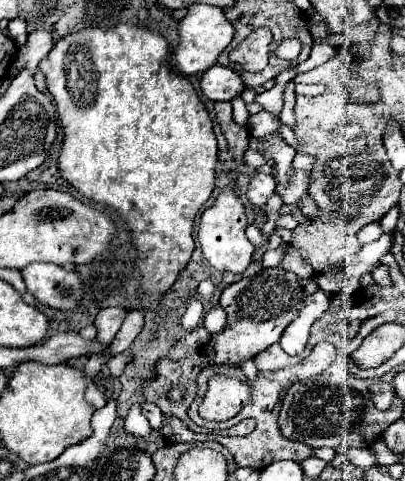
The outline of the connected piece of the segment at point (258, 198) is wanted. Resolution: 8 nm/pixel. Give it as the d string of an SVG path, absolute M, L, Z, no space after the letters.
M258 171L258 173L252 175L252 179L250 179L246 197L250 199L252 205L262 207L262 205L268 201L268 197L272 197L274 187L276 187L276 183L274 183L272 175L266 173L266 171Z

